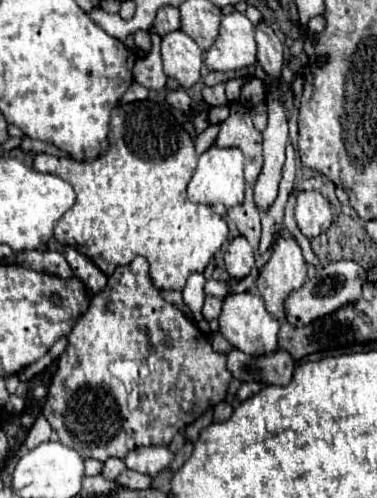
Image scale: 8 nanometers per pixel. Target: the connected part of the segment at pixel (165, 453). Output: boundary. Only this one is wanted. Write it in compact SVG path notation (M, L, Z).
M166 446L138 448L124 458L126 468L138 470L140 474L150 474L150 476L156 476L158 472L162 472L170 464L170 460L172 460L172 454Z

